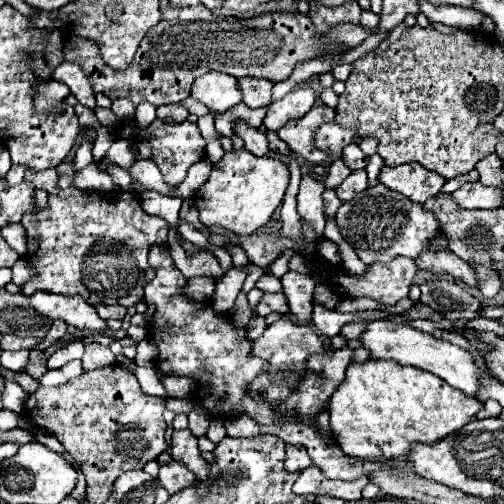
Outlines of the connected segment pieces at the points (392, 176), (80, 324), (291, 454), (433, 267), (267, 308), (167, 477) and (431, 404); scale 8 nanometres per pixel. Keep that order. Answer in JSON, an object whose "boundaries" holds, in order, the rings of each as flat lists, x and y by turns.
{"boundaries":[[[404,163,398,167,384,167,380,171,378,179,388,189,398,191,414,203,420,204,426,203,426,199,436,195,446,181,442,175,428,171,420,163]],[[38,291,30,295,30,301,38,313,50,319,64,319,68,325,74,325,76,329,90,329,98,333,106,329,106,321,100,319,96,309,88,305,80,295,64,297]],[[286,445,286,469,288,471,302,471,308,465,312,465,308,453,304,451,304,447,296,447,296,445]],[[440,249,440,251,424,251,416,259,418,271,430,271,430,273,446,273,454,279,466,283,468,287,478,287,476,271,466,263,460,261,452,251]],[[264,293,256,311,262,317,266,317,270,313,278,313,278,315,286,317,288,315,288,303,286,303,284,293]],[[170,461,168,465,160,465,158,481,164,489,170,491,170,495,196,485,196,477,178,461]],[[390,359,350,363,344,383,330,399,330,427,340,449,368,461,406,459,414,443,432,445,466,423,484,407,482,401,448,387,444,379,416,367,400,367]]]}

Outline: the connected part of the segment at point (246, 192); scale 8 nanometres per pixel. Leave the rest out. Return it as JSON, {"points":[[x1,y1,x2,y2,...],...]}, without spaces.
{"points":[[230,151,212,167,208,181,196,193,200,221,206,227,222,227,236,235,252,235,272,219,272,213,282,205,290,181,288,167,276,157,256,157,250,151]]}

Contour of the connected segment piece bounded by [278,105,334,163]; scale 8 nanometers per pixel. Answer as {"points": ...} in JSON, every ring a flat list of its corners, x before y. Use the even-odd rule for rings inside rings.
{"points":[[320,105,312,107,302,119,298,121,288,121,284,127,280,127,278,137,298,155,304,157,310,163,328,163,328,155,324,151,314,149,314,133,316,129,334,119,334,109]]}

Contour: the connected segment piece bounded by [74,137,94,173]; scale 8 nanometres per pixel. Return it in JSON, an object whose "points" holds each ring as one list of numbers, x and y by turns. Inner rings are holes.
{"points":[[84,137,82,145,78,147,76,157,74,157,74,167,76,167,76,173,78,173,78,171,82,171,84,167,88,167,92,161,94,161,94,159,92,159,92,143]]}

